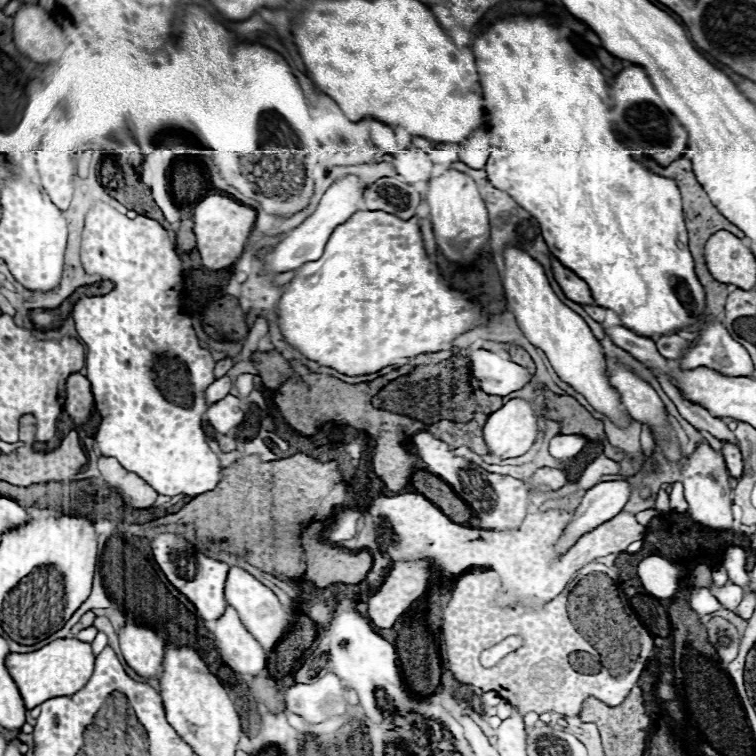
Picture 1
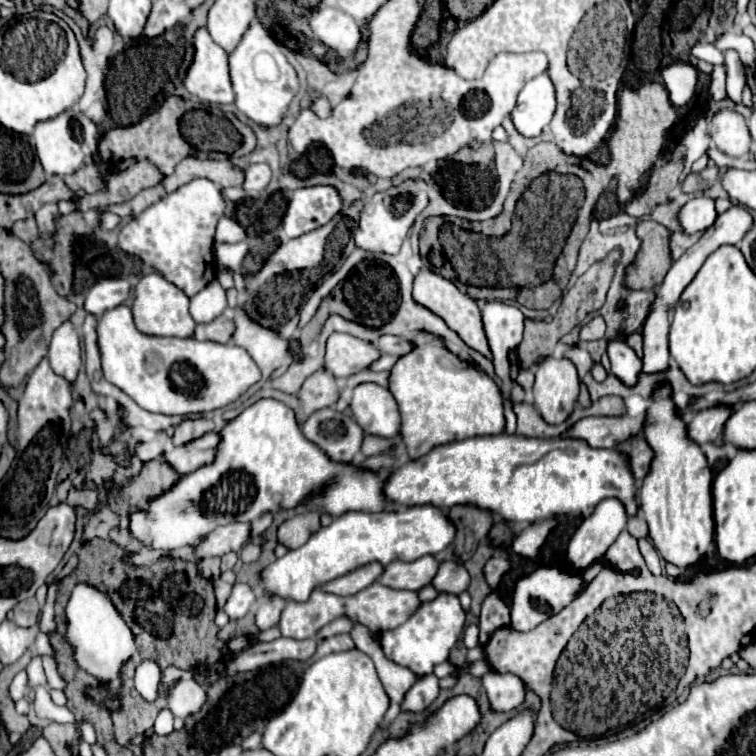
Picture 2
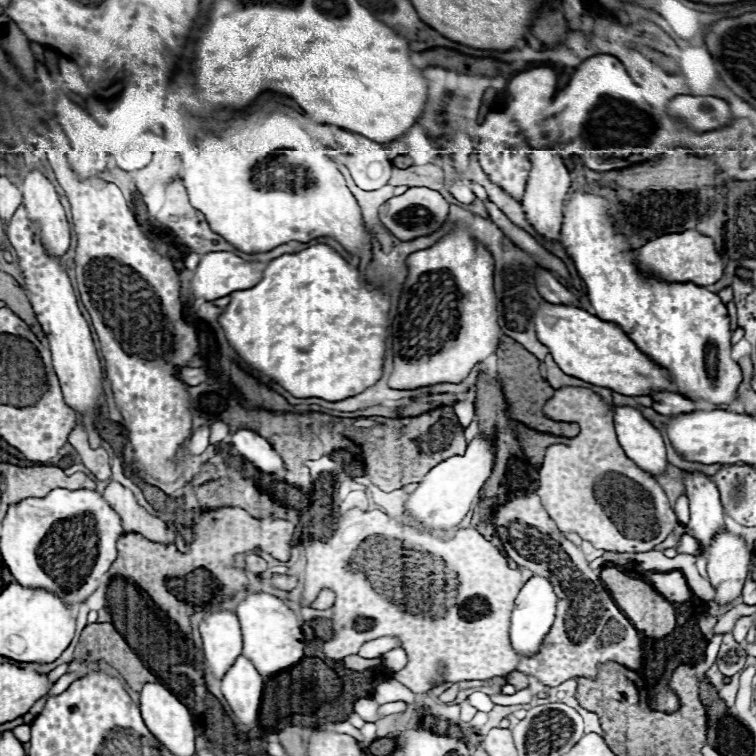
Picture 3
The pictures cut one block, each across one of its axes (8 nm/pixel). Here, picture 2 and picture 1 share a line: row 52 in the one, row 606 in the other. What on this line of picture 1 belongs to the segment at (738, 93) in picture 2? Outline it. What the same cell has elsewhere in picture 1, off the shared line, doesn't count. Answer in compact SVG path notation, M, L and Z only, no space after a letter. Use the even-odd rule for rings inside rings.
M728 582L722 588L712 588L712 594L720 600L720 604L724 608L728 608L732 612L736 612L736 608L738 608L738 604L742 600L742 588L736 586L736 584L732 584L732 582Z

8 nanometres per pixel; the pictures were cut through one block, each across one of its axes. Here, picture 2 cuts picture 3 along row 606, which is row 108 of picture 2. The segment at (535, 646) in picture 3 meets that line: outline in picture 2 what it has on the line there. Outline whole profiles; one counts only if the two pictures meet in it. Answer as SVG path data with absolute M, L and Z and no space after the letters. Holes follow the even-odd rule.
M546 74L532 78L518 94L516 108L512 110L512 124L524 138L540 136L550 124L556 110L554 86Z

